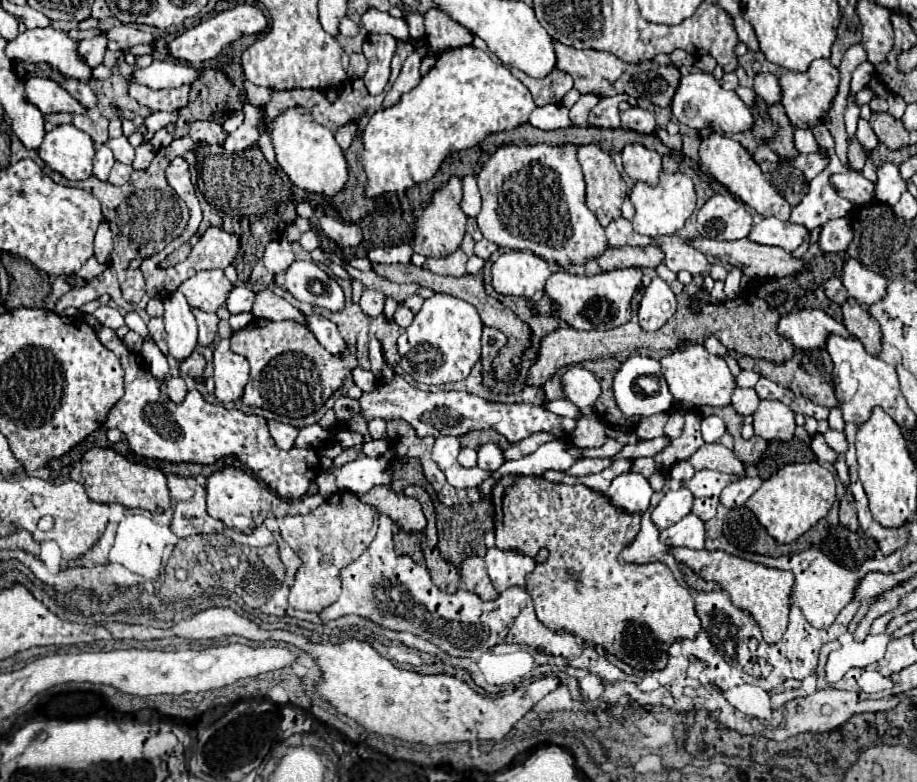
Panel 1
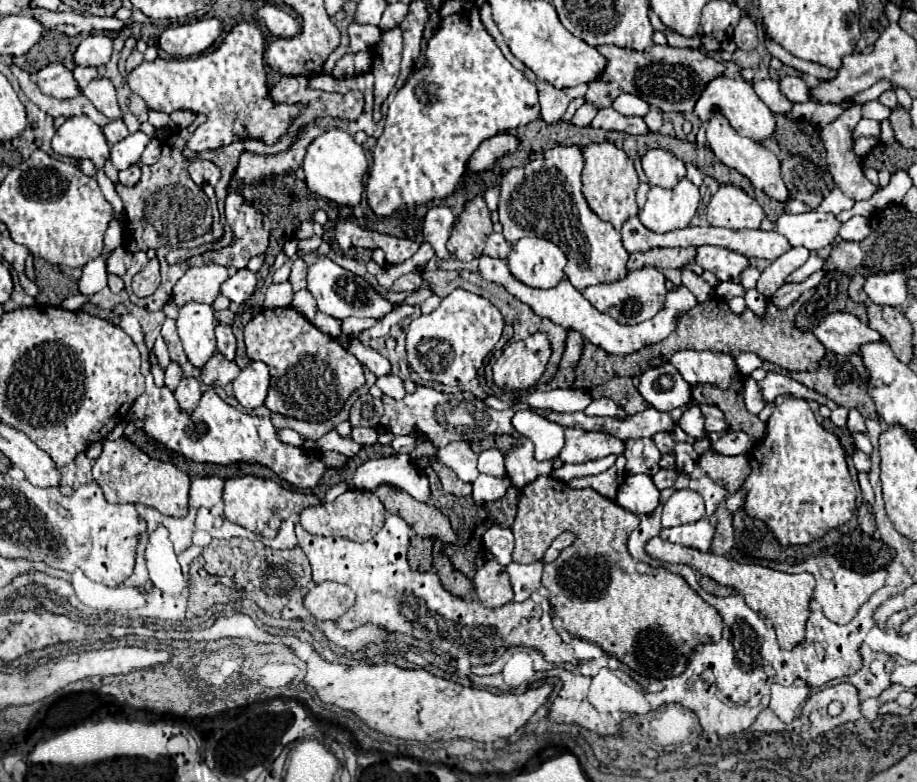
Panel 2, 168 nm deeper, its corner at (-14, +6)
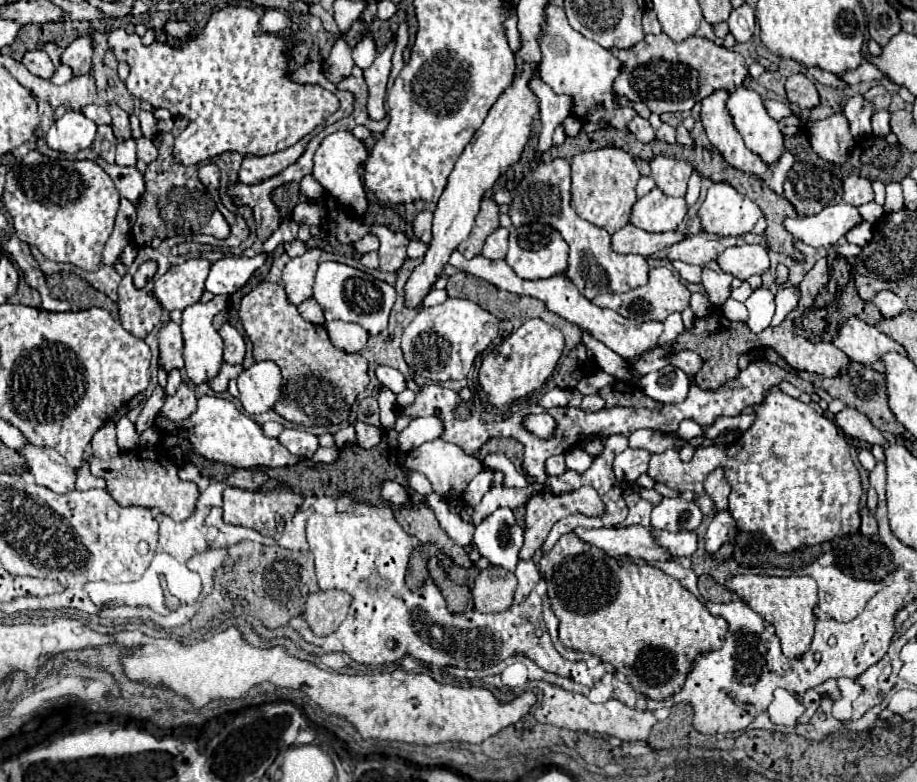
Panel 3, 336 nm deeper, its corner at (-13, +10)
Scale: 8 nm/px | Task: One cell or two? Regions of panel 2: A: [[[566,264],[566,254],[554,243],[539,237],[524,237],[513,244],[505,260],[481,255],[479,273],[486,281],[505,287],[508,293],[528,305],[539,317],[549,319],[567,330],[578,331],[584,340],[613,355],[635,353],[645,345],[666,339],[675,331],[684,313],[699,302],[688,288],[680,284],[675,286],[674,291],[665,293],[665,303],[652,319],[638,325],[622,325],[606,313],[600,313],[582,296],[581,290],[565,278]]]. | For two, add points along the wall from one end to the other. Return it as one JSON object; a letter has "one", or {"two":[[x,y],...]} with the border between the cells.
{"A":{"two":[[505,260],[508,271],[517,280],[532,287],[550,288],[565,278]]}}

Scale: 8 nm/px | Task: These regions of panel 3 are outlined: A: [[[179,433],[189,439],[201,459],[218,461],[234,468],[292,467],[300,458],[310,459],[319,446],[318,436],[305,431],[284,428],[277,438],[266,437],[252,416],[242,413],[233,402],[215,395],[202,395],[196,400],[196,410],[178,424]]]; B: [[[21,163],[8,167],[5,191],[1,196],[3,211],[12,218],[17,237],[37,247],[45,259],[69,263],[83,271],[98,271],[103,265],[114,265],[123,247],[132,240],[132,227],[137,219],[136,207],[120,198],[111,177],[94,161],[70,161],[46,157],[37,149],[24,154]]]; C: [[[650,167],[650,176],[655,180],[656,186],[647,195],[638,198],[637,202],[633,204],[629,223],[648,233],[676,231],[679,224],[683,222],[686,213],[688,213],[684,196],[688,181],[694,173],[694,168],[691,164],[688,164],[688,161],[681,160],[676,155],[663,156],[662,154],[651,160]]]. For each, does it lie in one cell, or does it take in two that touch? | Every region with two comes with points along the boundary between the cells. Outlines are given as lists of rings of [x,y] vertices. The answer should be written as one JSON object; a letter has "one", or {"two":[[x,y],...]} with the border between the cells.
{"A":{"two":[[276,438],[293,454],[300,457]]},"B":{"two":[[120,198],[112,233],[104,244],[102,251],[101,262],[103,264]]},"C":{"two":[[656,186],[666,194],[683,197]]}}

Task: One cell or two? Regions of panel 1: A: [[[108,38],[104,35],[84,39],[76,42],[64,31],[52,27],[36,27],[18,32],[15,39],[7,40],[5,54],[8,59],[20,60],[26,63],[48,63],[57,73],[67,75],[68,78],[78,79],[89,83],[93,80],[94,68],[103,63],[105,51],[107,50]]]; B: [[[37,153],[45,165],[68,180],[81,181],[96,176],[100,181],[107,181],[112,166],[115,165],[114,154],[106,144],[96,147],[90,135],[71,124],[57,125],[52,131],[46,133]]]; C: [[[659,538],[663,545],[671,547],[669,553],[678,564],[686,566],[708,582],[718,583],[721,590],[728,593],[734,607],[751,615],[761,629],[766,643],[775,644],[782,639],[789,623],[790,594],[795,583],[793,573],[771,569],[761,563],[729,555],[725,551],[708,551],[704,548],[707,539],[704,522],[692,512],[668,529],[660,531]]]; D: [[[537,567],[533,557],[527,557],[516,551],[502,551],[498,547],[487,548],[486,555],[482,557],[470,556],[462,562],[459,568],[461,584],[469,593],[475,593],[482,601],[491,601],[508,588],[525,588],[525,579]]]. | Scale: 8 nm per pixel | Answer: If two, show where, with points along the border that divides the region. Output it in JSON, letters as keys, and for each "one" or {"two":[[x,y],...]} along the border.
{"A":{"two":[[77,42],[77,56],[92,68]]},"B":{"two":[[96,147],[92,160],[93,175]]},"C":{"two":[[671,548],[685,546],[694,549],[704,549]]},"D":{"two":[[483,558],[487,575],[498,594]]}}

